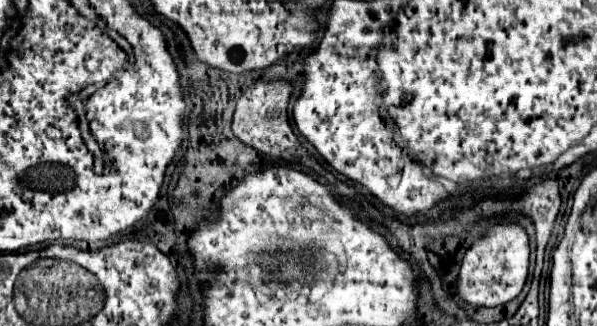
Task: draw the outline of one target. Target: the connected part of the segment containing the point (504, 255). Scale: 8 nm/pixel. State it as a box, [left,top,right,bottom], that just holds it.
[459,224,529,306]

